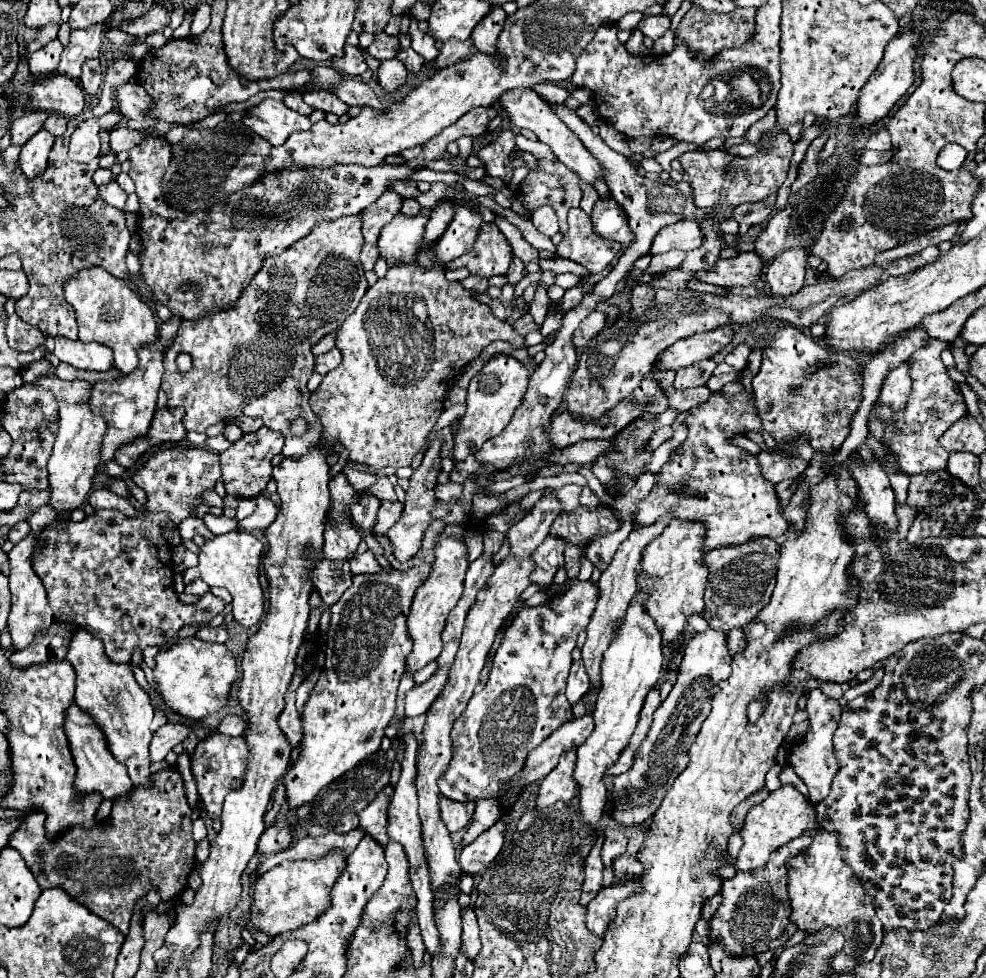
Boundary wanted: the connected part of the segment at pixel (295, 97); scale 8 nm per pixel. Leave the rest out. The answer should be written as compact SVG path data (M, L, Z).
M289 92L283 102L285 102L287 108L293 108L295 112L299 112L299 114L303 114L303 116L309 116L309 114L313 112L313 110L303 102L303 96L301 96L299 92Z

